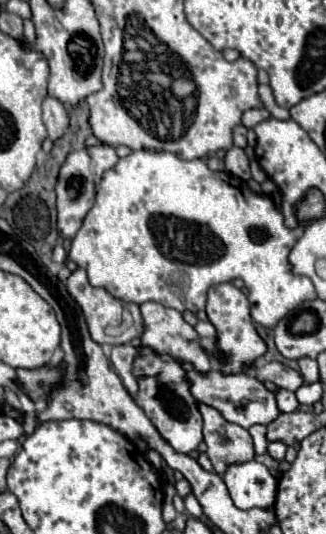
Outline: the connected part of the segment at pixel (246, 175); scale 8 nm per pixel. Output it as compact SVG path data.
M231 147L225 155L225 169L229 173L233 173L235 177L243 179L243 181L249 181L251 179L251 171L249 171L249 161L247 161L247 155L243 149L239 147Z

